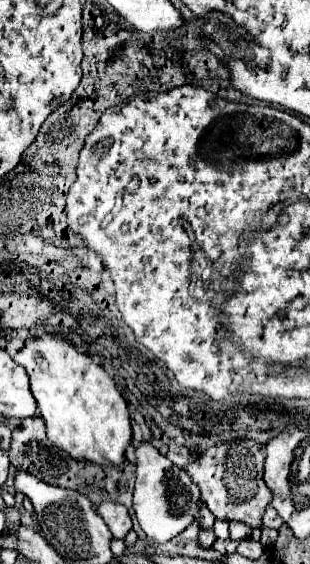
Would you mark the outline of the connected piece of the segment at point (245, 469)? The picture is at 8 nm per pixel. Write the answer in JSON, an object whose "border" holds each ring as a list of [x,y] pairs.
{"border":[[[231,440],[199,452],[187,462],[187,466],[183,466],[183,470],[199,486],[201,500],[205,500],[215,518],[239,520],[247,526],[261,528],[261,514],[273,498],[263,480],[263,462],[265,454],[261,444],[255,440]]]}

